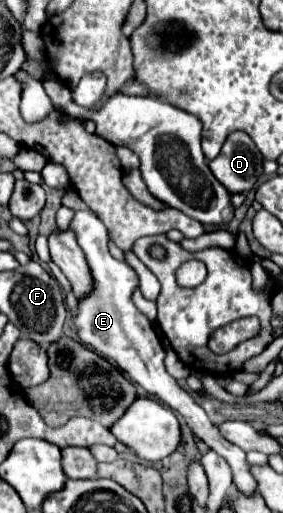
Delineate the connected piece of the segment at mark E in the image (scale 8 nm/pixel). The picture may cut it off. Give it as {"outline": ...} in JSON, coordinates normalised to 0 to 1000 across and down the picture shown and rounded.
{"outline":[[[272,409],[251,429],[251,448],[265,452],[272,476],[300,491],[307,511],[322,515],[322,534],[336,538],[336,569],[322,569],[322,577],[307,577],[307,581],[293,581],[293,589],[279,589],[279,616],[265,620],[265,635],[272,635],[286,667],[300,674],[329,678],[336,686],[350,686],[357,694],[406,702],[413,713],[428,721],[442,721],[477,749],[491,749],[527,768],[555,772],[597,795],[633,803],[654,815],[661,830],[682,838],[682,846],[703,850],[746,877],[760,877],[809,901],[809,908],[823,916],[823,943],[837,947],[837,955],[859,963],[894,963],[908,955],[908,940],[880,920],[866,881],[852,873],[837,873],[830,865],[788,858],[788,850],[774,850],[767,830],[746,827],[746,819],[731,815],[724,799],[703,788],[689,788],[675,768],[654,764],[590,729],[583,710],[576,710],[583,682],[576,682],[534,628],[519,624],[519,616],[505,616],[463,585],[463,573],[484,561],[491,542],[456,515],[420,511],[392,499],[385,480],[378,480],[385,460],[378,460],[378,444],[364,441],[364,433],[314,409]]]}

